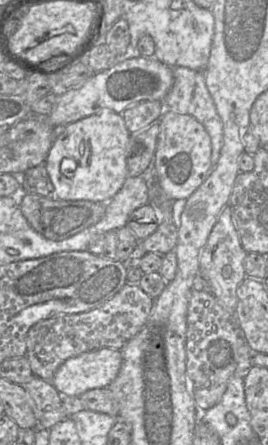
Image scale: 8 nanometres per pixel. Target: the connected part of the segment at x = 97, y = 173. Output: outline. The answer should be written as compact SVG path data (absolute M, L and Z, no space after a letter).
M113 110L82 118L65 126L52 143L45 167L59 200L108 202L127 178L127 145L130 138L122 114Z

